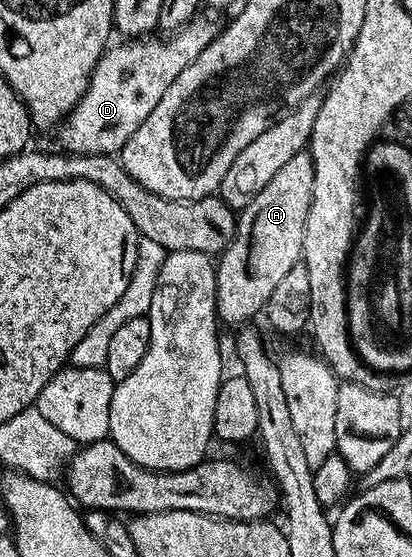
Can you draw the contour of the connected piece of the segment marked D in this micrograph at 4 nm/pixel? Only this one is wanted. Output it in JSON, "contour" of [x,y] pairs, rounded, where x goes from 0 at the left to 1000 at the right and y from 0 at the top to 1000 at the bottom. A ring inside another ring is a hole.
{"contour":[[[476,32],[459,38],[432,57],[408,63],[398,79],[386,72],[367,72],[376,68],[328,68],[316,75],[289,75],[299,79],[284,81],[282,86],[279,81],[262,84],[235,111],[221,144],[201,163],[201,172],[160,210],[158,224],[163,223],[163,237],[172,242],[170,271],[194,280],[257,280],[296,275],[308,250],[345,226],[352,212],[362,212],[362,205],[376,196],[381,183],[391,183],[400,162],[410,162],[430,133],[439,133],[449,118],[468,113],[510,83],[524,63],[527,50],[522,52],[517,38]]]}

